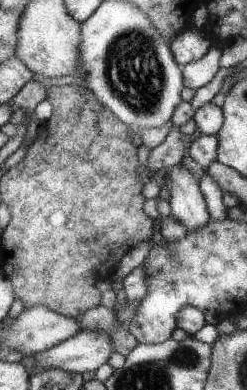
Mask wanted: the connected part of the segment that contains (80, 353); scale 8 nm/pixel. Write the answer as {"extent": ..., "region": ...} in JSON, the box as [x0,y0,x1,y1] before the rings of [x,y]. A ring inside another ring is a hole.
{"extent":[31,329,113,374],"region":[[[80,329],[72,337],[36,354],[36,364],[31,374],[46,368],[77,374],[96,371],[100,365],[107,363],[113,353],[113,343],[107,333]]]}

